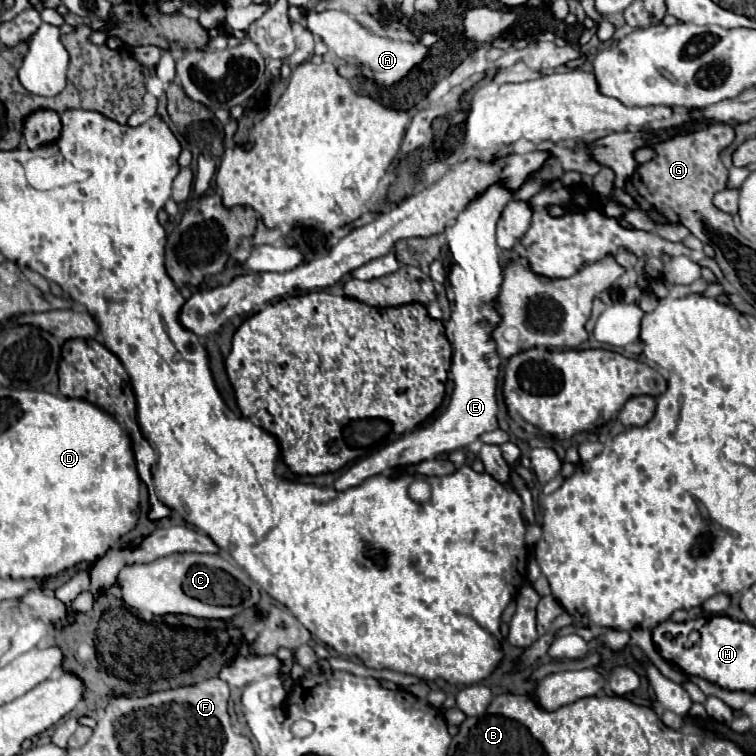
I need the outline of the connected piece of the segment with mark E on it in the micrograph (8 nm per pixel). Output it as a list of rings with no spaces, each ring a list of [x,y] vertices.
[[[497,306],[493,308],[481,308],[477,314],[455,320],[457,330],[453,332],[453,362],[449,368],[449,374],[453,378],[453,394],[449,400],[447,410],[435,418],[435,422],[417,428],[415,432],[395,440],[393,444],[381,448],[379,452],[367,456],[365,460],[357,462],[355,466],[349,466],[337,480],[335,490],[347,490],[353,486],[359,486],[365,478],[381,474],[385,470],[397,468],[397,466],[409,466],[423,460],[433,460],[439,454],[453,452],[457,448],[465,448],[479,440],[483,432],[497,430],[497,376],[501,366],[501,356],[497,354],[497,344],[493,340],[493,330],[501,322],[501,314],[497,312]]]

